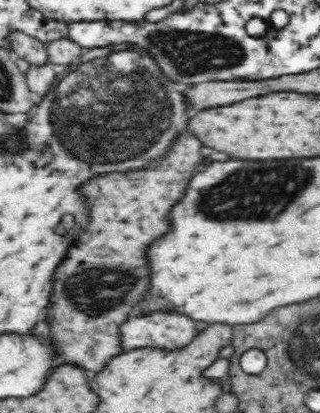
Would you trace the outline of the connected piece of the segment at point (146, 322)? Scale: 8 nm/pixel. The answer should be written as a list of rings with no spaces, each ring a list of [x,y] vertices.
[[[166,312],[130,318],[126,324],[122,324],[120,332],[122,346],[128,350],[132,348],[178,350],[188,346],[196,336],[194,322],[188,316]]]

